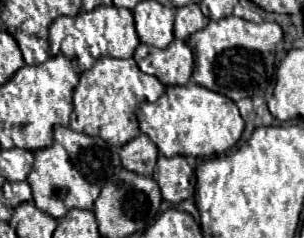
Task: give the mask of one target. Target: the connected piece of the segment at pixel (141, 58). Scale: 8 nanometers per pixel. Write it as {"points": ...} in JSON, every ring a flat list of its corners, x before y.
{"points":[[179,39,165,49,141,43,133,59,143,73,155,75,163,85,187,85,193,73,193,53,189,45]]}

